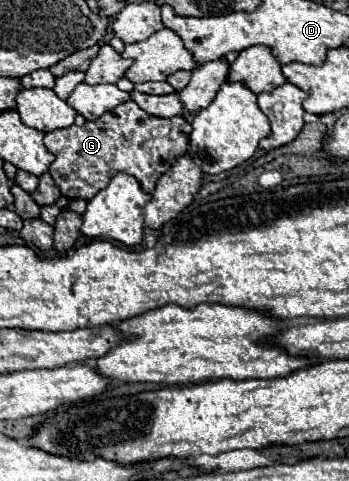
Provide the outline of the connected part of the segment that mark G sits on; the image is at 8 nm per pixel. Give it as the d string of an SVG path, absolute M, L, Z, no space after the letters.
M126 101L118 105L118 109L104 113L98 121L86 121L84 125L70 125L64 129L56 129L44 135L44 145L48 147L50 153L54 153L54 161L50 163L48 173L52 175L54 183L62 191L64 197L68 199L92 199L98 191L102 191L110 179L116 173L128 173L136 177L144 193L152 193L156 187L156 181L162 173L166 173L174 161L188 151L188 137L190 137L190 123L184 117L170 117L170 119L160 119L152 117L146 111L142 111L134 101Z

